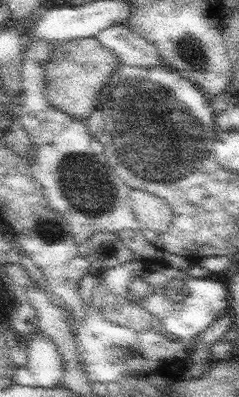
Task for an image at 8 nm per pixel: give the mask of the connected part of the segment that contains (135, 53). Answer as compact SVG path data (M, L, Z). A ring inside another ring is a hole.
M115 24L96 35L103 46L113 50L125 65L135 67L169 67L161 58L157 46L131 31L127 24Z

